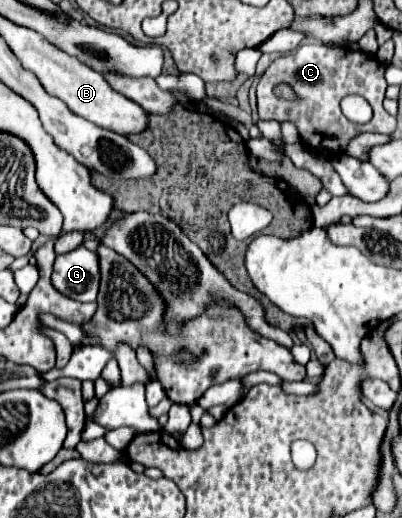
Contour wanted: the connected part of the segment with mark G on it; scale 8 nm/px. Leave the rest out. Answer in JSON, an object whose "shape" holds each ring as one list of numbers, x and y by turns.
{"shape":[[84,246,76,250,56,256,52,286,78,302,94,302,98,294,98,256]]}

